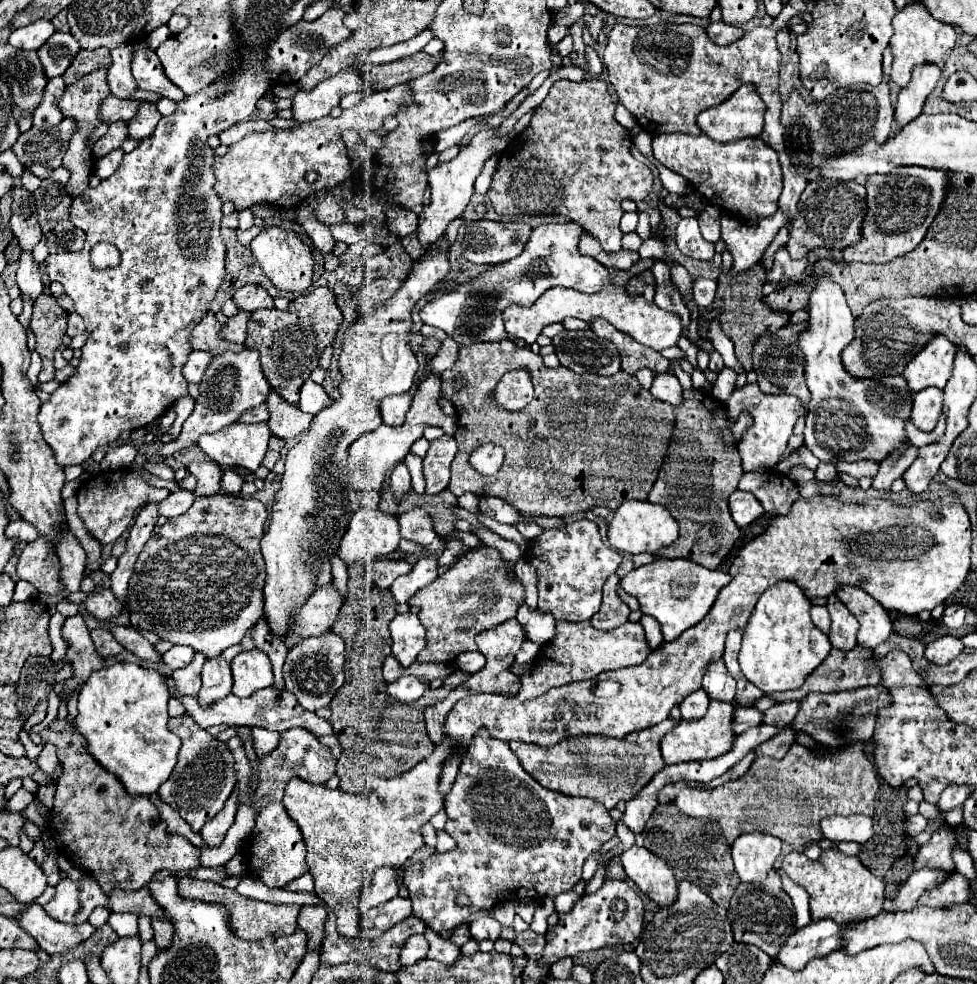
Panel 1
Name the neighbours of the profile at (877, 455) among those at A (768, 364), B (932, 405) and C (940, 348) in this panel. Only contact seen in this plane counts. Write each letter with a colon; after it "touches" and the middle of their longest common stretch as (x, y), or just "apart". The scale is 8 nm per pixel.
A: touches (802, 364)
B: touches (911, 405)
C: touches (907, 383)

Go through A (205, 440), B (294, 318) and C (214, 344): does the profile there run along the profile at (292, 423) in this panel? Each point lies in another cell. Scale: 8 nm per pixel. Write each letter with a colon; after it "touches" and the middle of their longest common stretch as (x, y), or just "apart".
A: touches (269, 428)
B: touches (283, 398)
C: apart

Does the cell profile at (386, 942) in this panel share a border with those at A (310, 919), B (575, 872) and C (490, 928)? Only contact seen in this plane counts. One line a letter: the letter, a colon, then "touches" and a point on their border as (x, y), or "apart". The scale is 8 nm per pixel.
A: touches (323, 929)
B: touches (421, 919)
C: apart

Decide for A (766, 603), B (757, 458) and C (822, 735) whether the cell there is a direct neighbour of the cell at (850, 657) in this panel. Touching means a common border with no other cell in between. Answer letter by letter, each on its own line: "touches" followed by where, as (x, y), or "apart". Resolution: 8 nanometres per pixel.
A: touches (805, 678)
B: apart
C: touches (839, 691)

